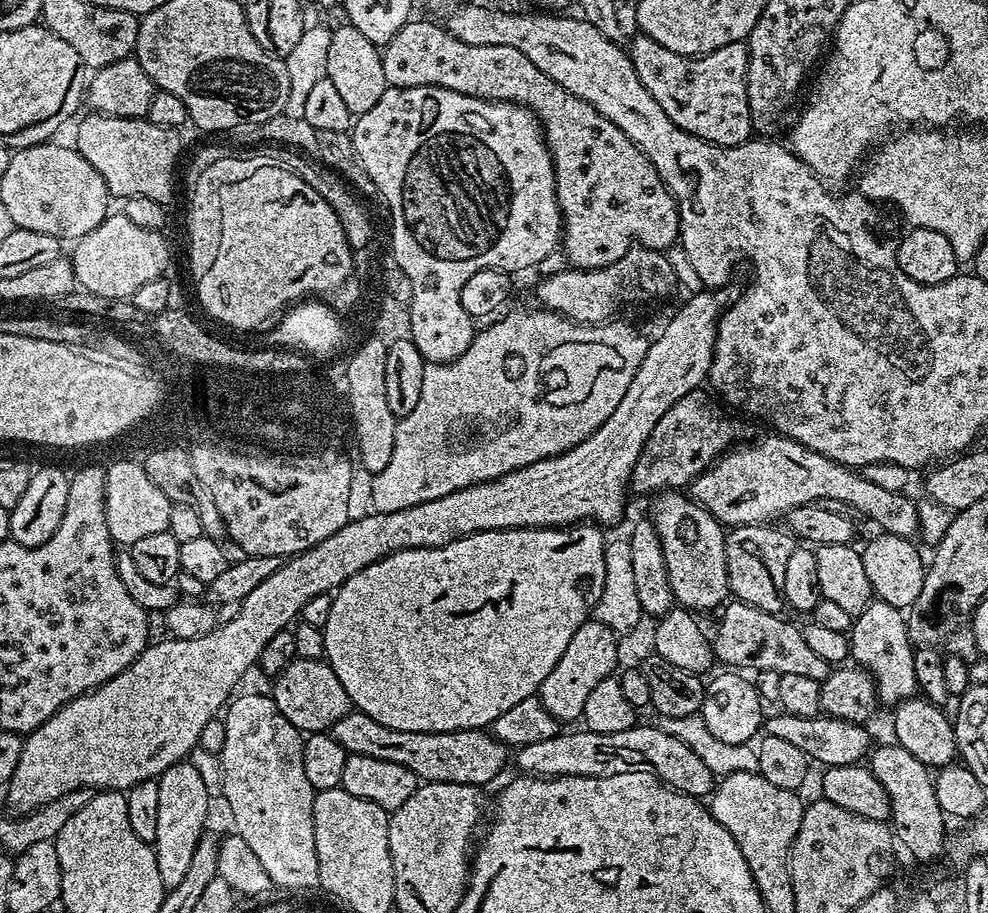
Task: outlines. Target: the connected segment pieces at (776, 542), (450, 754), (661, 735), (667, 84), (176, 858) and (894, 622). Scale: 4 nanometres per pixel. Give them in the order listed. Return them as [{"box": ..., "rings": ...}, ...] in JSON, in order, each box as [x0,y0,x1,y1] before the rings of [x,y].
[{"box":[725,523,794,613],"rings":[[[765,523],[741,524],[725,535],[726,578],[728,591],[735,599],[763,612],[779,613],[785,607],[786,562],[790,562],[794,540],[783,527],[766,527]]]},{"box":[330,710,510,786],"rings":[[[349,710],[342,718],[338,718],[338,722],[334,722],[330,734],[350,754],[362,754],[368,758],[382,758],[384,762],[398,762],[398,766],[406,766],[421,781],[431,782],[433,784],[475,784],[477,786],[483,786],[483,784],[490,783],[491,780],[503,770],[504,763],[506,763],[507,760],[509,763],[510,760],[510,748],[508,745],[496,739],[491,731],[482,728],[458,730],[457,732],[411,732],[410,730],[394,730],[390,726],[382,726],[382,722],[374,722],[374,718],[370,718],[365,712],[359,710]]]},{"box":[514,726,714,798],"rings":[[[637,726],[621,730],[619,734],[598,734],[587,730],[580,732],[561,731],[559,735],[542,742],[517,747],[514,764],[526,776],[606,776],[617,769],[644,770],[651,772],[657,780],[687,796],[708,798],[712,795],[714,775],[711,768],[698,758],[685,742],[674,734],[666,733],[659,726],[643,728]]]},{"box":[626,34,753,148],"rings":[[[636,34],[626,51],[642,86],[650,90],[654,102],[666,110],[666,118],[670,118],[674,126],[723,148],[744,144],[753,135],[750,102],[744,85],[748,80],[745,41],[722,46],[705,56],[683,56],[666,50],[666,46],[654,42],[654,38]]]},{"box":[154,762,210,890],"rings":[[[181,762],[167,768],[159,776],[158,786],[158,834],[154,841],[154,851],[158,862],[158,874],[162,874],[165,889],[171,890],[186,878],[190,858],[194,858],[194,846],[205,835],[204,819],[208,816],[210,797],[206,782],[202,782],[198,770],[190,762]]]},{"box":[850,599,918,706],"rings":[[[873,599],[852,621],[850,629],[850,656],[864,668],[876,683],[876,699],[881,705],[895,706],[917,695],[918,685],[914,674],[914,645],[908,638],[905,613],[886,602]]]}]

